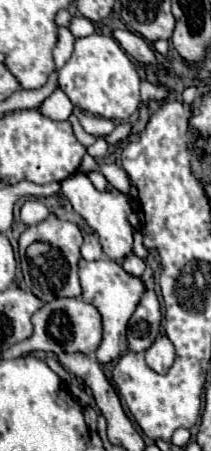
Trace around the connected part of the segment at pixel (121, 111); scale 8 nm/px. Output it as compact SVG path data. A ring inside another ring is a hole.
M102 34L76 40L74 52L62 66L58 80L60 88L66 92L74 106L102 118L128 120L140 106L140 76L134 62L126 56L114 38Z

